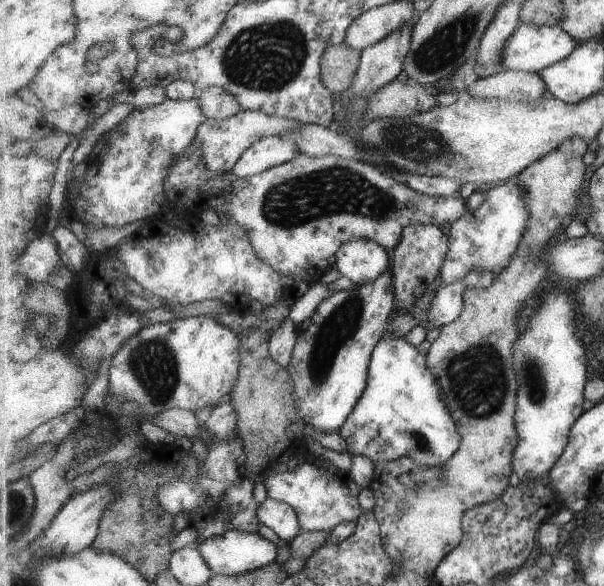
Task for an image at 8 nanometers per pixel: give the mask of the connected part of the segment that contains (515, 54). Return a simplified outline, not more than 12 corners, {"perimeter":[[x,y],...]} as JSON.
{"perimeter":[[522,22],[501,53],[538,73],[580,46],[564,28]]}

